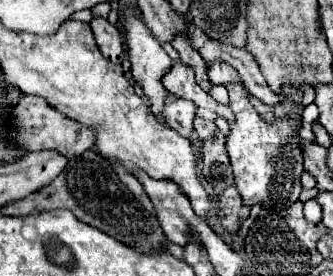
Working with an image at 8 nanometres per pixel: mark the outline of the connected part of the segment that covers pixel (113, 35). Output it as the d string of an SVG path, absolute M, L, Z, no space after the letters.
M93 16L89 26L91 26L93 34L95 34L95 40L97 40L97 46L99 46L101 54L111 62L121 64L123 62L123 38L121 38L121 32L101 16Z

